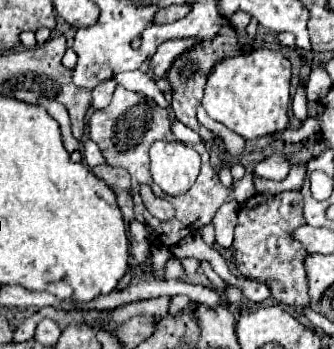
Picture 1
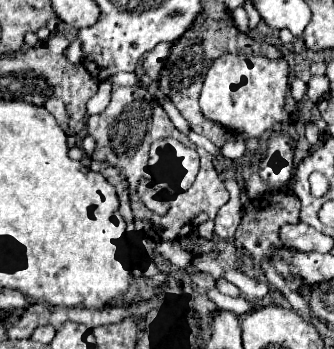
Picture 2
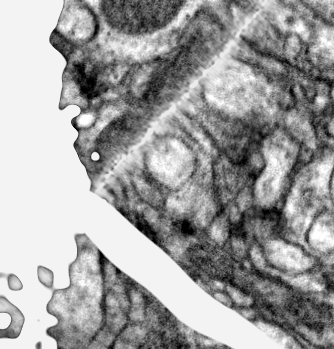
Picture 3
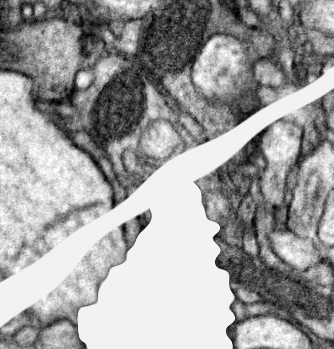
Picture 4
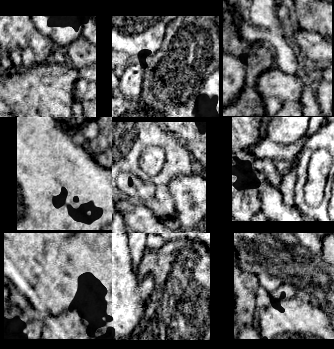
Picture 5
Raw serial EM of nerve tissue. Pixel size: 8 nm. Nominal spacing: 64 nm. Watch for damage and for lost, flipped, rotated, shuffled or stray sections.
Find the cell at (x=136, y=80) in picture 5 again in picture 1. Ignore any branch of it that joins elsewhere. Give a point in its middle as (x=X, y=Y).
(x=160, y=62)

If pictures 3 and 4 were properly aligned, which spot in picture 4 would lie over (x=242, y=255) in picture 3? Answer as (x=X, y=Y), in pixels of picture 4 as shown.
(x=253, y=253)

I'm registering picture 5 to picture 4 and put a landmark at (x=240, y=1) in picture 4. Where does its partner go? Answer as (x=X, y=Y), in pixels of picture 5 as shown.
(x=242, y=15)

